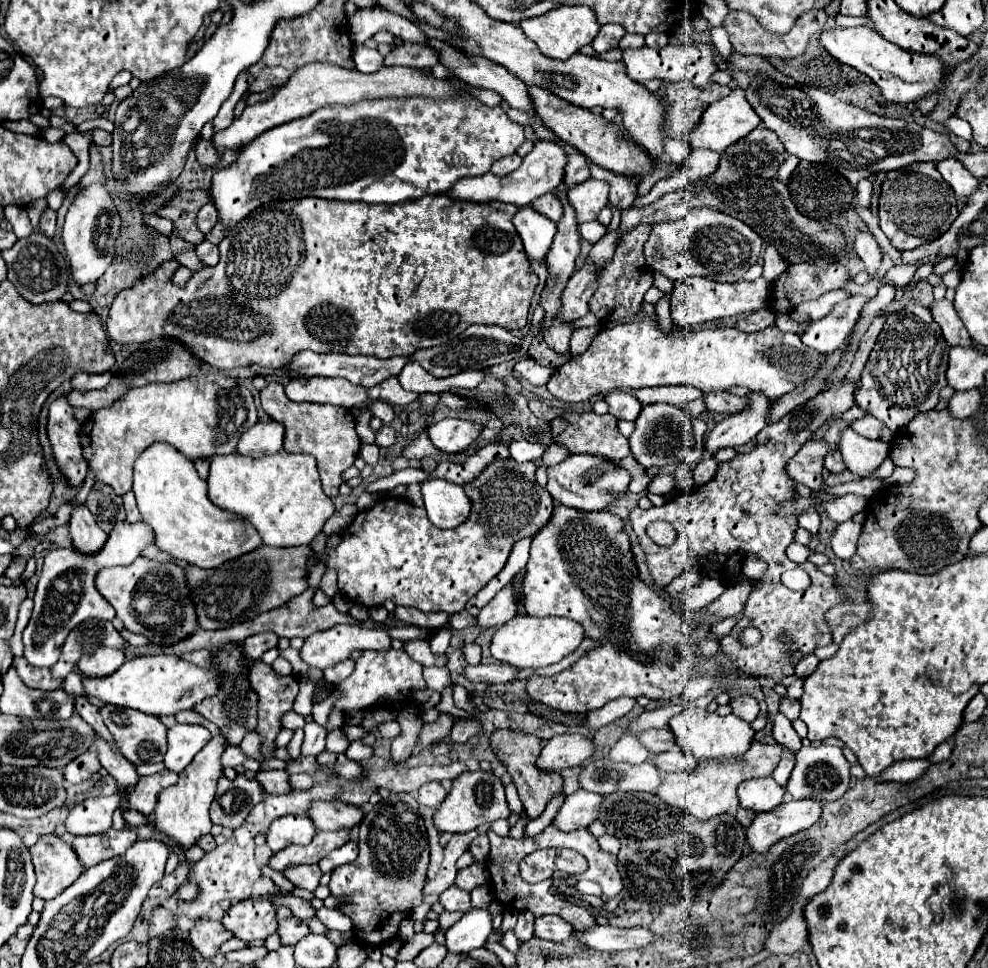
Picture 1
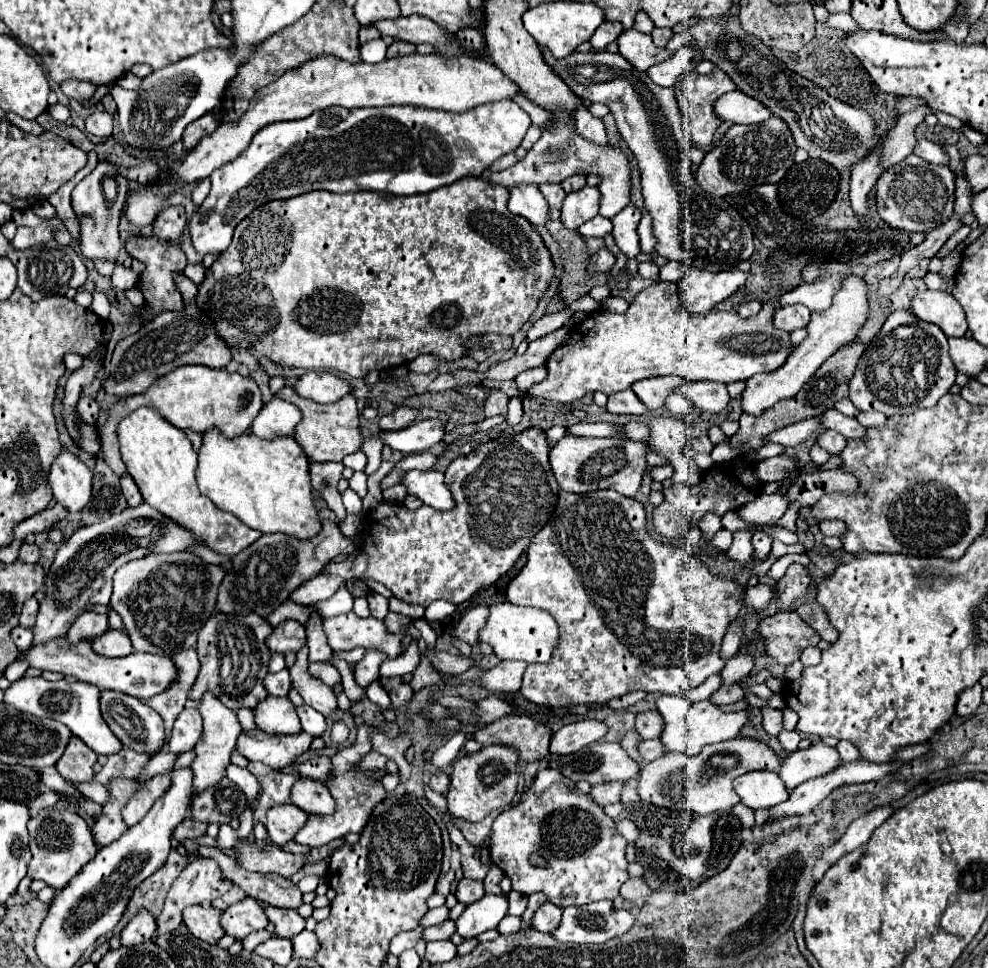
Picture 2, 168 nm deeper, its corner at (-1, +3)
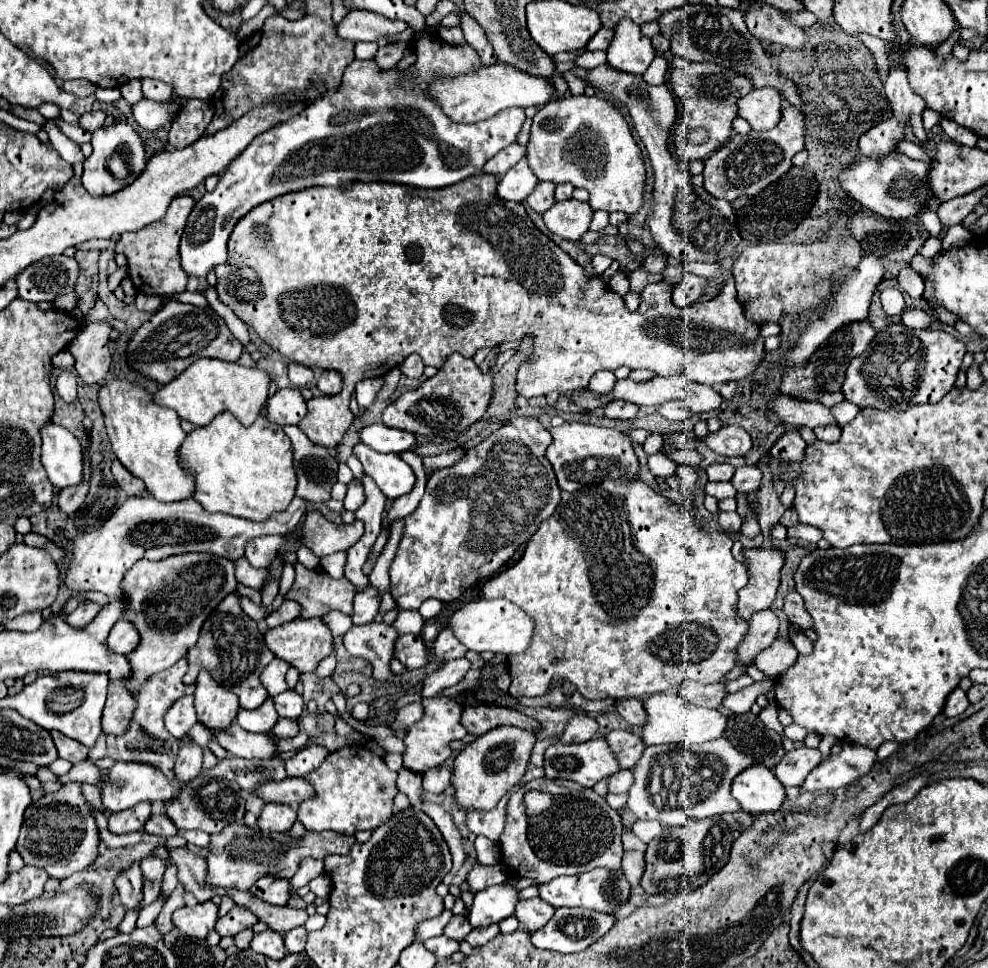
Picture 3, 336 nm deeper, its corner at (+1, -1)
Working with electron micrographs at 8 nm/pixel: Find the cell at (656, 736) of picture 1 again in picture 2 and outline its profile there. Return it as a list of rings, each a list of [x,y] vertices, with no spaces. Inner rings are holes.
[[[644,710],[636,714],[636,732],[642,738],[658,738],[662,734],[662,716],[656,710]]]

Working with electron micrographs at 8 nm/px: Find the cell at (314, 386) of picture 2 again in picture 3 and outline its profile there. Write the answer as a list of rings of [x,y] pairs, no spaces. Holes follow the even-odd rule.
[[[324,370],[318,378],[318,390],[326,396],[334,396],[342,390],[342,378],[334,370]]]

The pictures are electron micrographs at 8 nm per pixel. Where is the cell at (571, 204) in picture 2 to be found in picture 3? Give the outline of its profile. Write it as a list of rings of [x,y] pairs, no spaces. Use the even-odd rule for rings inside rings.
[[[564,200],[556,202],[542,218],[546,228],[564,238],[564,240],[580,240],[580,236],[588,230],[590,220],[592,220],[592,208],[588,202],[580,200]]]

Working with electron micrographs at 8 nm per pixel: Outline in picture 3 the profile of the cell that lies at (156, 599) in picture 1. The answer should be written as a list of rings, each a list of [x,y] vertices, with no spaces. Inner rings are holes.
[[[180,554],[158,562],[140,560],[132,566],[120,582],[120,590],[130,608],[124,612],[126,620],[134,624],[140,634],[140,644],[128,654],[132,678],[126,688],[138,690],[146,678],[176,664],[196,646],[200,628],[208,614],[232,592],[236,592],[234,562],[216,558],[212,554]]]

